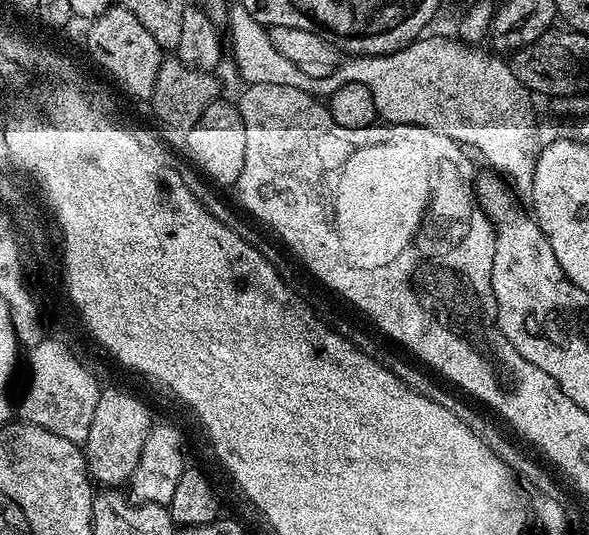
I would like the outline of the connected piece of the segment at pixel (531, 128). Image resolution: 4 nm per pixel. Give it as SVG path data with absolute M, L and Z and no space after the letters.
M433 36L430 40L424 40L424 38L418 38L413 43L406 45L405 48L398 48L397 51L387 53L382 56L363 56L358 55L356 58L346 59L347 62L338 63L335 71L326 76L324 80L315 78L314 76L308 77L307 88L312 92L314 96L318 98L328 98L341 89L341 85L346 82L352 82L354 84L365 84L367 90L371 90L371 98L375 98L375 106L377 107L378 117L382 121L390 124L410 124L411 126L423 126L427 130L435 130L435 134L443 134L447 138L454 140L456 144L462 146L468 146L470 149L478 148L481 151L481 156L486 160L488 167L492 171L500 174L502 177L507 178L508 183L511 185L514 193L525 194L532 193L533 179L535 178L535 166L537 165L537 154L541 151L543 144L542 141L537 141L537 120L533 117L533 100L528 88L523 86L523 82L519 82L519 78L515 78L512 67L508 63L505 64L497 57L492 56L489 52L484 52L484 47L470 46L467 43L462 42L457 38L452 40L444 40L441 36Z

